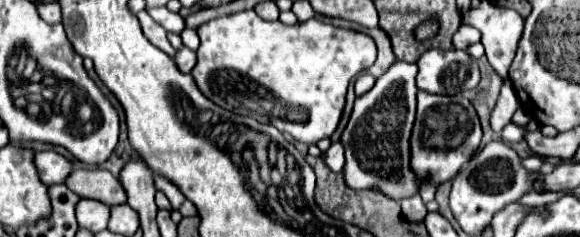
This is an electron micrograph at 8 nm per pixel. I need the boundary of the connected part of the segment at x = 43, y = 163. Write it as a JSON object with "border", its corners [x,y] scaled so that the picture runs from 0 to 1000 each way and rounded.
{"border":[[[72,637],[62,646],[62,705],[72,772],[100,781],[110,772],[110,755],[117,755],[117,738],[128,722],[128,679],[97,637]]]}

